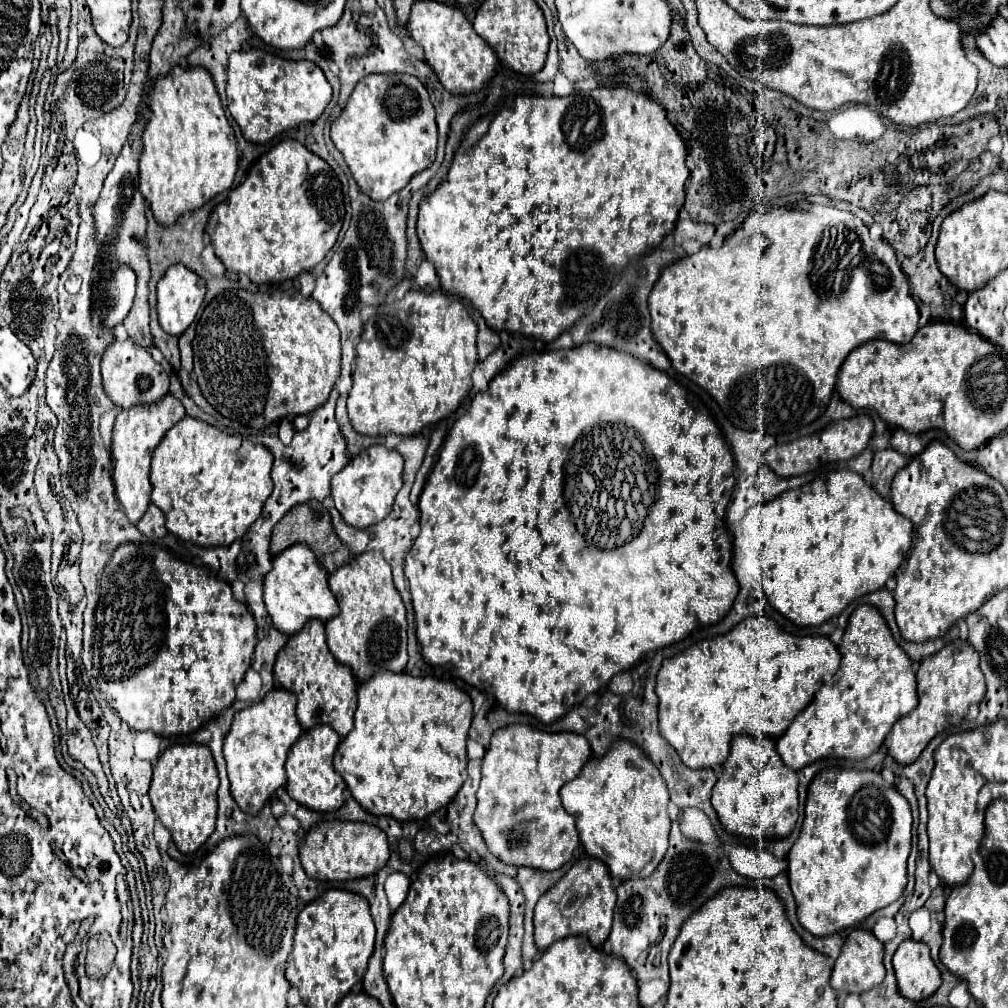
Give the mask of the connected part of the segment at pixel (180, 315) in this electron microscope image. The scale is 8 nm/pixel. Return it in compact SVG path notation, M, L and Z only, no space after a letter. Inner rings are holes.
M177 263L157 283L157 313L165 333L181 335L195 319L205 297L205 281Z

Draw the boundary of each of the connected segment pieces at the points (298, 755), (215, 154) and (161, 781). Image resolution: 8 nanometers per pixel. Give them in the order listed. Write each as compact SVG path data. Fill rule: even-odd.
M317 725L309 731L303 731L297 743L291 747L287 761L285 761L285 771L287 771L287 793L301 805L313 809L313 811L335 811L343 805L343 791L345 791L345 781L335 773L333 769L333 753L339 745L341 737L333 727L329 725Z
M173 67L169 75L155 79L153 95L149 95L149 111L143 111L143 119L145 127L141 133L143 151L139 163L139 189L151 203L151 211L157 221L173 225L181 213L201 209L207 201L231 187L239 163L239 151L209 71L203 67Z
M173 745L161 753L157 765L153 767L153 779L149 787L151 805L157 819L171 831L181 853L197 851L215 831L217 787L217 767L209 747L205 745Z

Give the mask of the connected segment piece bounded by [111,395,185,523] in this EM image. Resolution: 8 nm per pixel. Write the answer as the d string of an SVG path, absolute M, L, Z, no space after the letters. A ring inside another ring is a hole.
M165 395L157 403L137 405L125 409L117 415L113 437L111 437L111 459L113 459L113 485L115 495L121 505L121 511L131 523L137 523L151 503L151 483L149 483L149 465L151 453L163 439L163 435L185 417L185 407L173 395Z

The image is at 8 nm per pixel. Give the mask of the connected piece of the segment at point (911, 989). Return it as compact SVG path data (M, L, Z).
M907 939L901 943L893 955L893 967L901 995L911 1001L931 997L941 985L941 973L923 941Z

